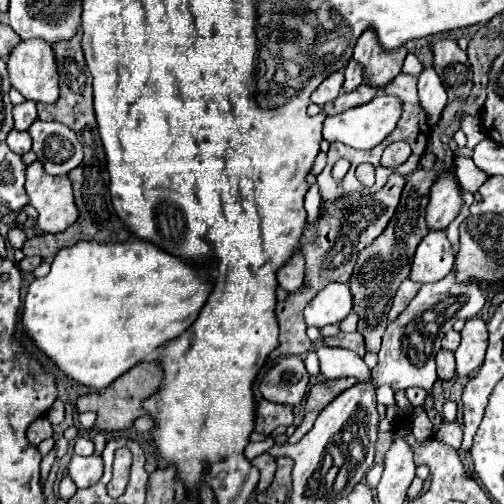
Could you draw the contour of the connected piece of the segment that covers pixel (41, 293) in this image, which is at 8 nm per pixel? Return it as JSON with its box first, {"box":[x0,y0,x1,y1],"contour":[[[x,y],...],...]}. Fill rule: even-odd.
{"box":[20,240,216,390],"contour":[[[142,240],[124,244],[76,244],[54,256],[52,268],[46,276],[32,280],[20,320],[26,336],[56,364],[60,372],[78,384],[100,390],[110,386],[146,354],[180,336],[204,306],[214,276],[216,268],[196,268]]]}

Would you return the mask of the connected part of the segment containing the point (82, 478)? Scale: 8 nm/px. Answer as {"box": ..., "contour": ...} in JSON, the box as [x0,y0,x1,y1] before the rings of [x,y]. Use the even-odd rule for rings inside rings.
{"box":[68,454,104,488],"contour":[[[94,454],[88,458],[72,456],[70,466],[68,466],[68,476],[72,478],[72,482],[78,488],[88,488],[100,480],[102,470],[104,470],[104,466],[102,466],[100,456],[94,456]]]}

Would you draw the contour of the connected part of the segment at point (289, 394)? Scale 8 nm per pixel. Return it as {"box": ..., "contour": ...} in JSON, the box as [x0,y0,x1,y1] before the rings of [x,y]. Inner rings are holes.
{"box":[260,356,308,406],"contour":[[[284,356],[266,372],[260,392],[268,402],[298,406],[308,390],[308,372],[300,356]]]}

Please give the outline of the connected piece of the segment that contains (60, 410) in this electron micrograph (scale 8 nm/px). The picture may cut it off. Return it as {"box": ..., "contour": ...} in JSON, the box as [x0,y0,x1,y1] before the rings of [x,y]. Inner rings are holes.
{"box":[46,400,65,425],"contour":[[[56,400],[52,404],[52,408],[48,410],[46,417],[52,425],[58,425],[63,421],[65,416],[65,407],[60,400]]]}

